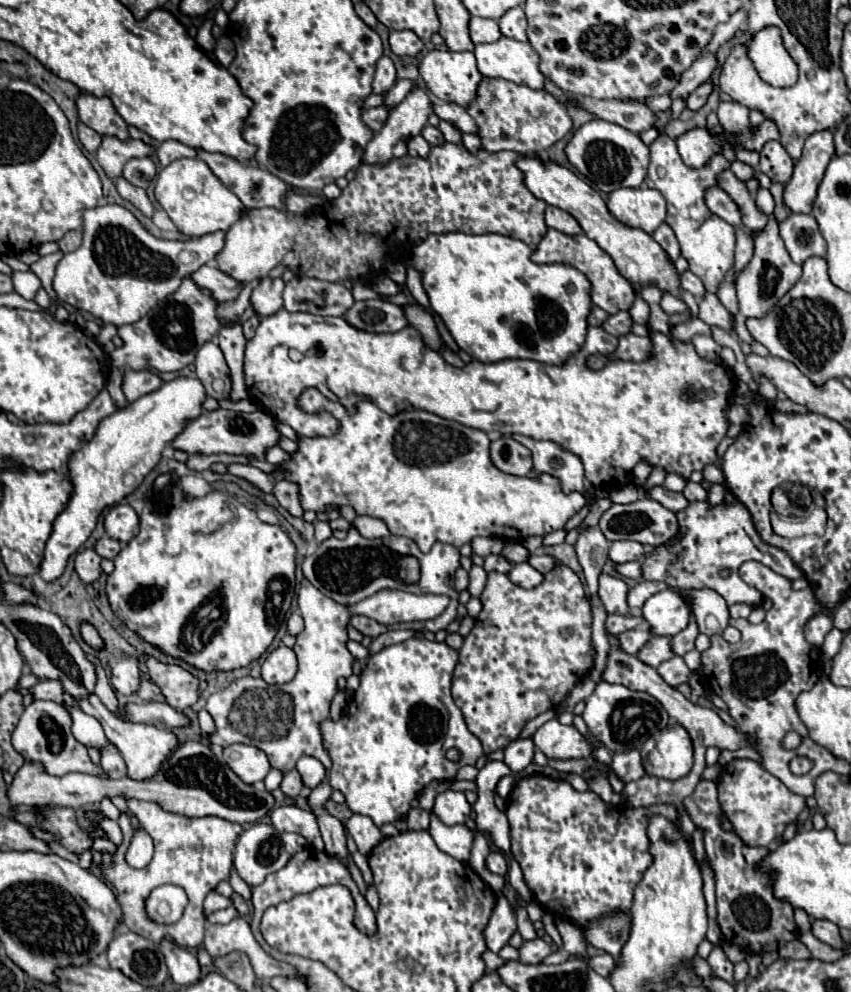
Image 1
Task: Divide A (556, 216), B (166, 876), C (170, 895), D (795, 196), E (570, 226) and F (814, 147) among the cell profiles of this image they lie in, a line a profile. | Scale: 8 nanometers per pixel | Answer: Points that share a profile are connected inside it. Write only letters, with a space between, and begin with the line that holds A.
A E
B
C
D F

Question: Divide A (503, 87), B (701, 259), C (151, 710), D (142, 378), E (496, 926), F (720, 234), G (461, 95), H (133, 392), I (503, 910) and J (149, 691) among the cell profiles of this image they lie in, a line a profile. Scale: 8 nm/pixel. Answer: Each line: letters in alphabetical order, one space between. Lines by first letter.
A
B F
C
D H
E I
G
J

